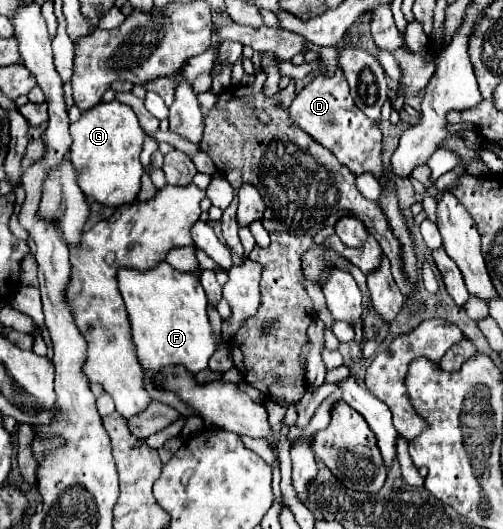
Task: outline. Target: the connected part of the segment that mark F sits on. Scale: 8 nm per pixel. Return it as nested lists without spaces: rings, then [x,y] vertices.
[[[160,263],[150,271],[120,267],[118,289],[126,303],[132,343],[144,371],[158,373],[162,367],[182,365],[196,375],[208,367],[208,359],[218,351],[218,347],[226,345],[224,335],[212,331],[206,313],[208,299],[194,275],[180,273],[168,263]]]

